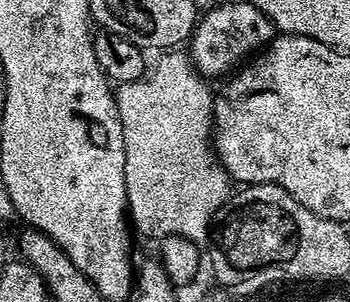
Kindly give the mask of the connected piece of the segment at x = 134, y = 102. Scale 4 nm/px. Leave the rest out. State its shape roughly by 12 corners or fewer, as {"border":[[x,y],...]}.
{"border":[[184,51],[114,89],[131,224],[209,240],[230,178]]}

